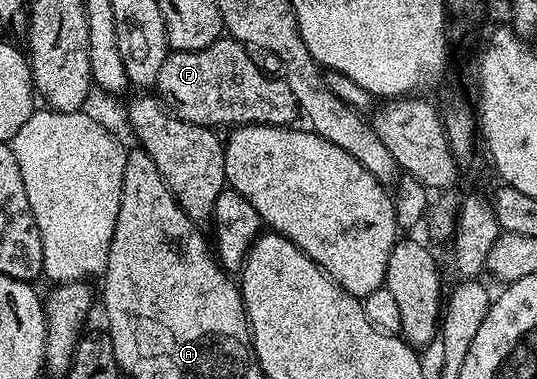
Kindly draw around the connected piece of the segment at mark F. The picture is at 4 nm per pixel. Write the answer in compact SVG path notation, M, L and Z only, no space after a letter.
M221 37L213 45L200 51L171 51L157 73L154 90L164 107L170 109L179 118L196 123L202 127L220 129L245 123L268 123L274 127L289 127L300 118L301 112L289 85L282 77L275 79L266 75L255 64L256 56L244 44L230 37Z

